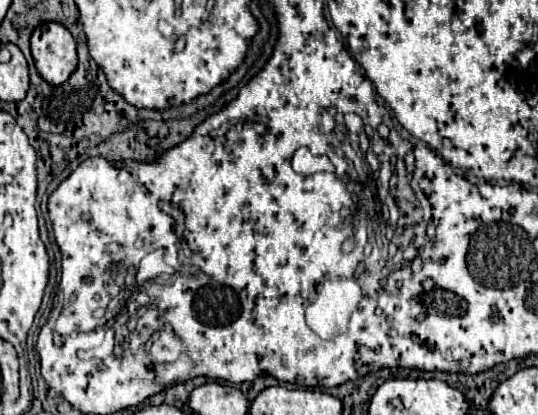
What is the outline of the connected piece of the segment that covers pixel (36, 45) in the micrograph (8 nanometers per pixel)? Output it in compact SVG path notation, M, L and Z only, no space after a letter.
M43 22L31 34L31 54L49 84L61 84L77 68L75 40L59 22Z

